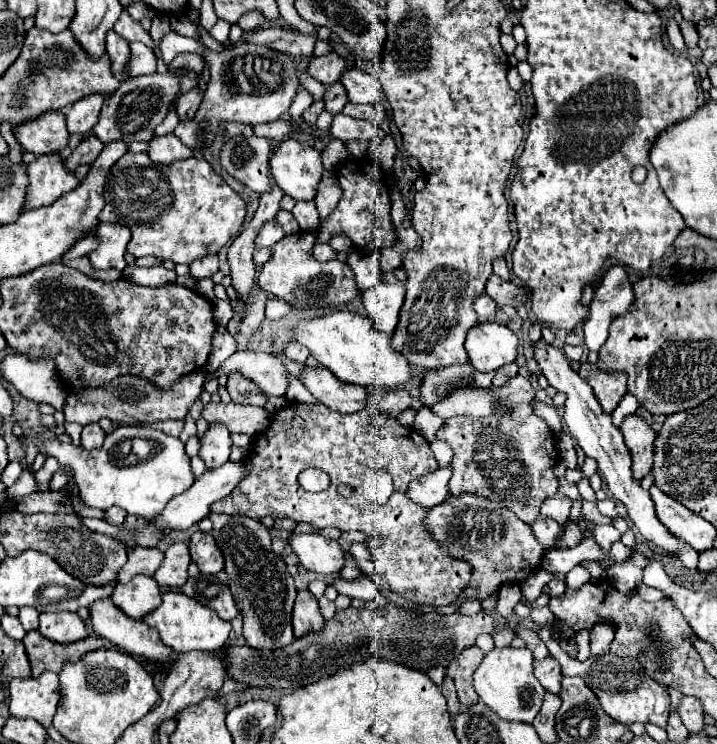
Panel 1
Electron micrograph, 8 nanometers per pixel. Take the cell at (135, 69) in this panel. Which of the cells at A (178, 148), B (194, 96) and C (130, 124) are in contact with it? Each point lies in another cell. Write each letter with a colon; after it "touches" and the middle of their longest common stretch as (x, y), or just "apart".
A: apart
B: apart
C: touches (143, 74)

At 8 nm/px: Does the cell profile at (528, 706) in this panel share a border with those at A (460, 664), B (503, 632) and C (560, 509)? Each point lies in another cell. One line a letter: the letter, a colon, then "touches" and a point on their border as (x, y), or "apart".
A: touches (472, 678)
B: touches (502, 647)
C: apart

